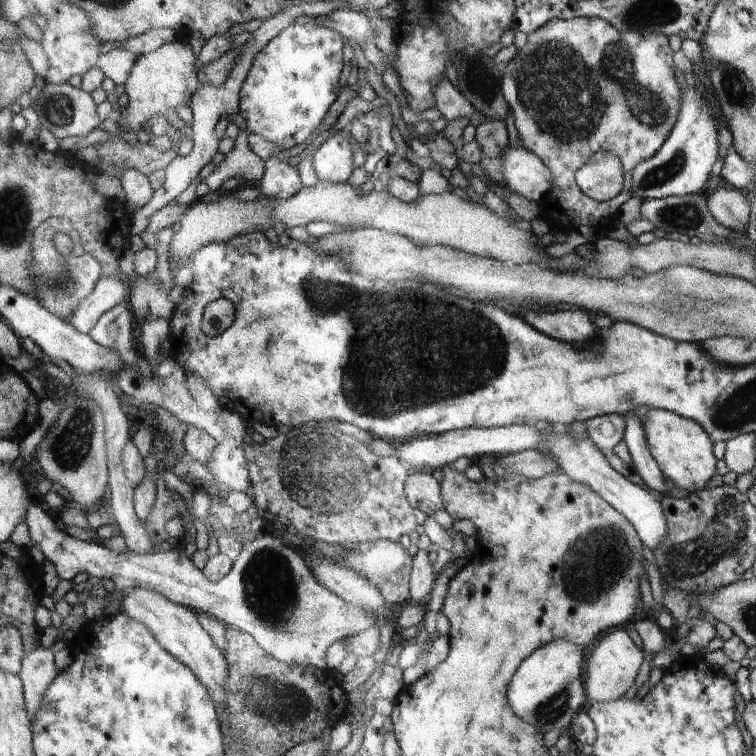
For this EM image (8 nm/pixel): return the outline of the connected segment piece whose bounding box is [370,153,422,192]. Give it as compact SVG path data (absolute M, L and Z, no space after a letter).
M400 154L383 156L376 165L370 179L373 190L385 192L388 189L388 182L392 178L404 178L417 181L422 176L422 170L408 160L404 160Z

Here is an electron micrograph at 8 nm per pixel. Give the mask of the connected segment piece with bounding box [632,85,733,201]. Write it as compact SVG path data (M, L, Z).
M699 85L686 90L682 98L684 100L680 104L678 122L671 135L652 159L636 164L632 172L632 197L645 201L672 195L697 194L706 186L714 162L718 158L724 158L728 154L728 148L733 146L731 130L722 114L704 99L704 93Z

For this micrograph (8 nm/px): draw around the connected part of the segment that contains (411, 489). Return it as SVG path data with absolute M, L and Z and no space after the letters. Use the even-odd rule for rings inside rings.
M411 471L405 484L408 500L429 516L444 509L439 482L428 472Z

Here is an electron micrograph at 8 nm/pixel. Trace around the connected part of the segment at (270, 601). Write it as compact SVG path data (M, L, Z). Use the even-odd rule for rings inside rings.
M37 505L28 510L27 525L30 527L32 540L43 552L45 558L51 560L57 567L60 578L72 581L80 572L86 572L88 575L100 578L110 587L156 590L196 613L209 614L225 626L247 632L266 652L287 665L312 666L312 668L324 670L328 667L326 651L330 644L342 642L352 635L360 634L368 630L370 626L377 626L379 622L376 613L358 611L354 606L346 604L334 592L330 592L326 586L322 586L312 574L308 561L298 548L278 538L272 538L268 534L258 535L252 542L243 541L241 551L228 574L218 582L211 582L177 545L171 551L160 552L156 549L150 554L140 554L130 549L127 552L117 553L108 549L108 546L102 546L99 541L83 541L71 536L62 527L58 518L48 516L46 510Z

